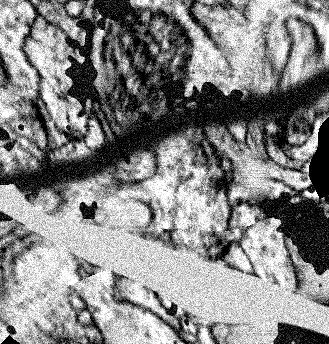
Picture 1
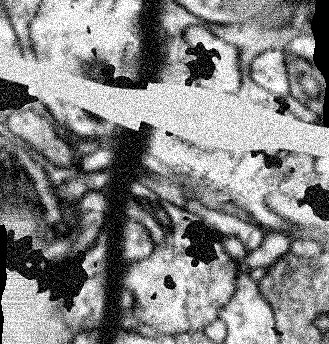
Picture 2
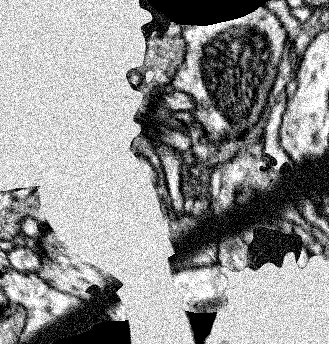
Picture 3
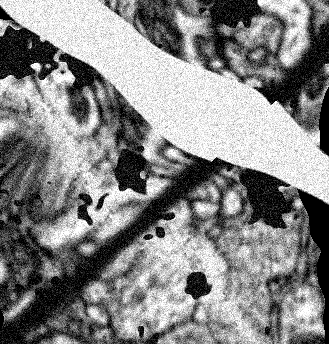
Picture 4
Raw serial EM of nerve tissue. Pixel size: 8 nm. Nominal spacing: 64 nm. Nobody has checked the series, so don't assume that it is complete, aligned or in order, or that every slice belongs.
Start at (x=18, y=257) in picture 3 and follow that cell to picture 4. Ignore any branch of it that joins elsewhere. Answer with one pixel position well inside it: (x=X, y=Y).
(x=233, y=204)

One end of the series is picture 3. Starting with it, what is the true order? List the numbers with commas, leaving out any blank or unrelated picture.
3, 1, 2, 4

